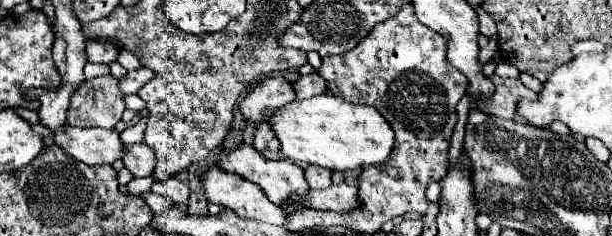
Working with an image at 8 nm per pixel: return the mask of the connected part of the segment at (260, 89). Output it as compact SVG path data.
M266 77L260 81L240 103L240 113L244 119L260 123L264 121L266 113L280 109L286 103L294 101L294 89L292 83L284 77Z

